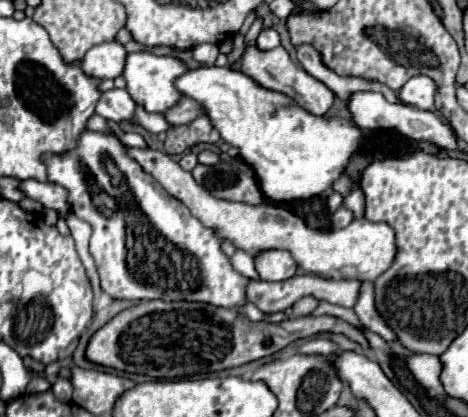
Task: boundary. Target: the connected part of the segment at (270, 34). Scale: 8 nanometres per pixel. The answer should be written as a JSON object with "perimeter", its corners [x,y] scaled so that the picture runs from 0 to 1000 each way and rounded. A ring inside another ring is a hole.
{"perimeter":[[[560,70],[556,74],[556,89],[547,94],[547,113],[551,118],[577,122],[577,118],[585,118],[594,108],[598,108],[598,89],[594,89],[594,79],[585,70]]]}

